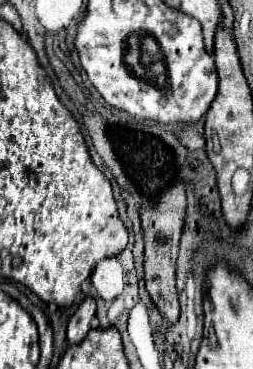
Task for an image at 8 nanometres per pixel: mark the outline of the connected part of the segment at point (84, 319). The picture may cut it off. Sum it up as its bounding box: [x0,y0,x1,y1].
[67,298,95,344]

